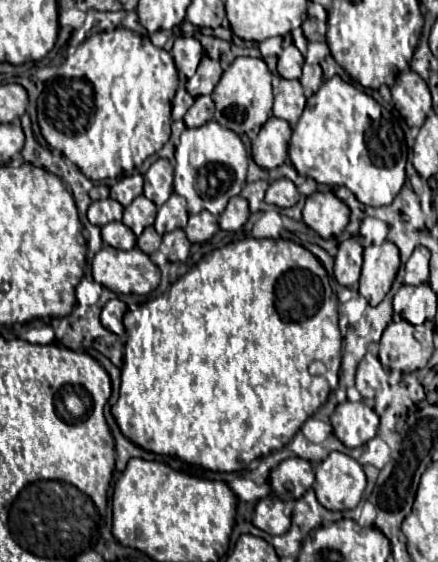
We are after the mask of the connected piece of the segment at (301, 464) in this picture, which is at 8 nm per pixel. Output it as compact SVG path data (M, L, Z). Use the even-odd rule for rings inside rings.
M286 458L270 472L272 492L278 494L284 502L300 498L314 484L314 470L308 460Z

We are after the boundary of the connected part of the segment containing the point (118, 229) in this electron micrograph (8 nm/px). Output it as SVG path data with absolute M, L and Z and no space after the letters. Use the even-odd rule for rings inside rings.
M110 222L102 226L102 240L118 250L132 250L136 246L136 234L122 222Z

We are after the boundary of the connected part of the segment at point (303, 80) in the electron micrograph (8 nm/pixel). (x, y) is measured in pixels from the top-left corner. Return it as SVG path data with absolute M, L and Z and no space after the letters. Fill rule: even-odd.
M304 64L304 72L300 76L300 84L304 86L304 92L306 92L308 98L320 88L323 82L323 71L319 64Z

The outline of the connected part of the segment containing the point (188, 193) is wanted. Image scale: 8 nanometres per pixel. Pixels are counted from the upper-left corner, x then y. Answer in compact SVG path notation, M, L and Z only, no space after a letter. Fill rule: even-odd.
M216 120L206 122L200 128L186 128L180 134L180 144L176 146L176 166L174 166L174 192L186 198L188 212L198 214L200 210L208 210L212 214L220 214L226 208L226 202L232 196L238 196L242 186L246 184L246 168L248 168L248 154L238 138L236 132L220 126Z

